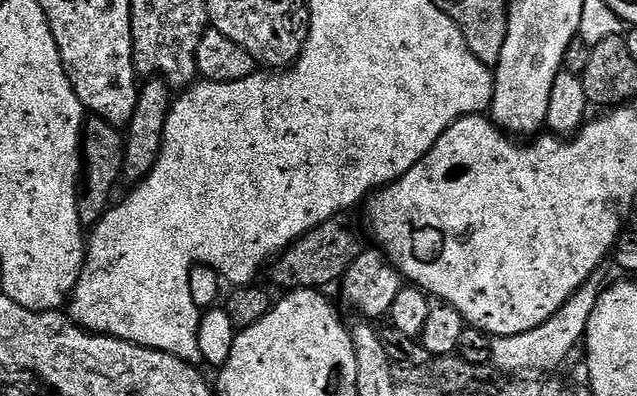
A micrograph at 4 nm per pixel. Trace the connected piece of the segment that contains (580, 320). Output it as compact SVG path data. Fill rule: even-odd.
M575 296L565 302L544 324L516 336L494 338L489 343L488 355L494 361L495 368L502 374L511 374L508 376L514 380L537 379L549 375L549 370L556 369L577 346L579 349L580 343L587 337L590 307L589 301L585 302L582 296Z

